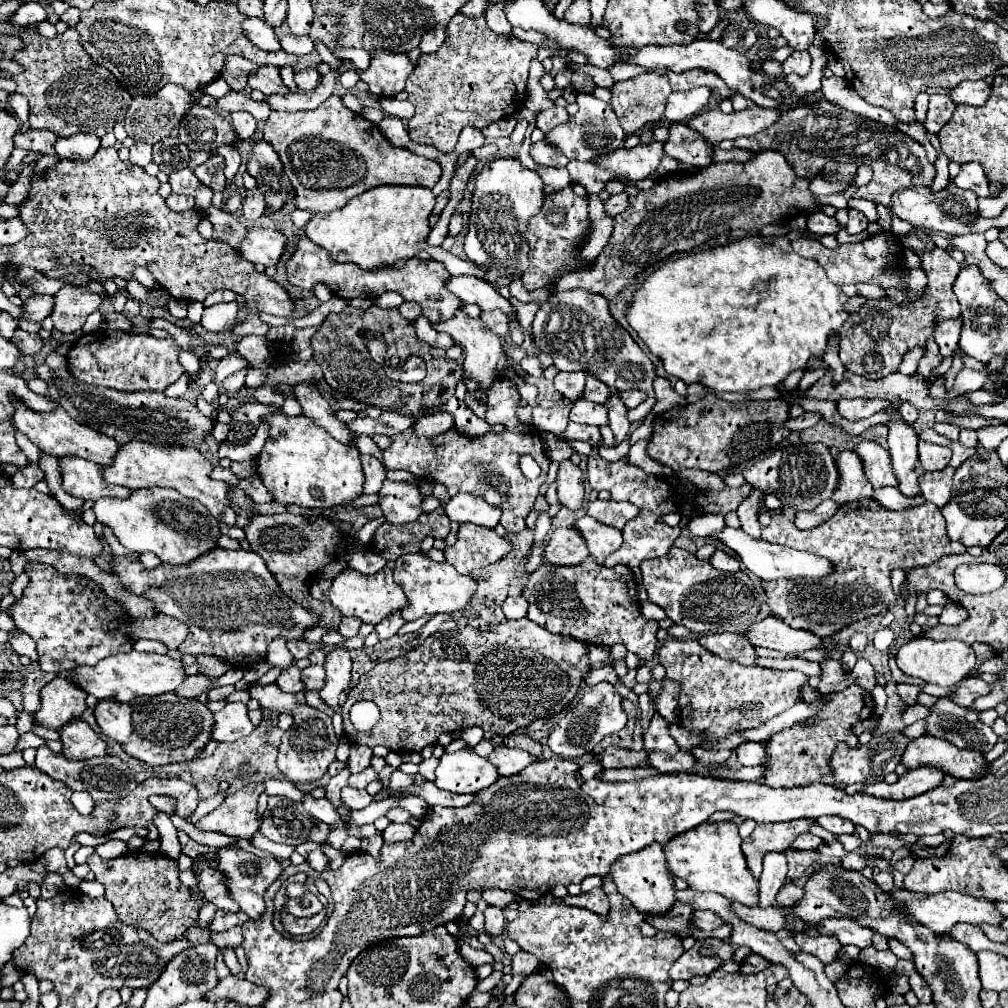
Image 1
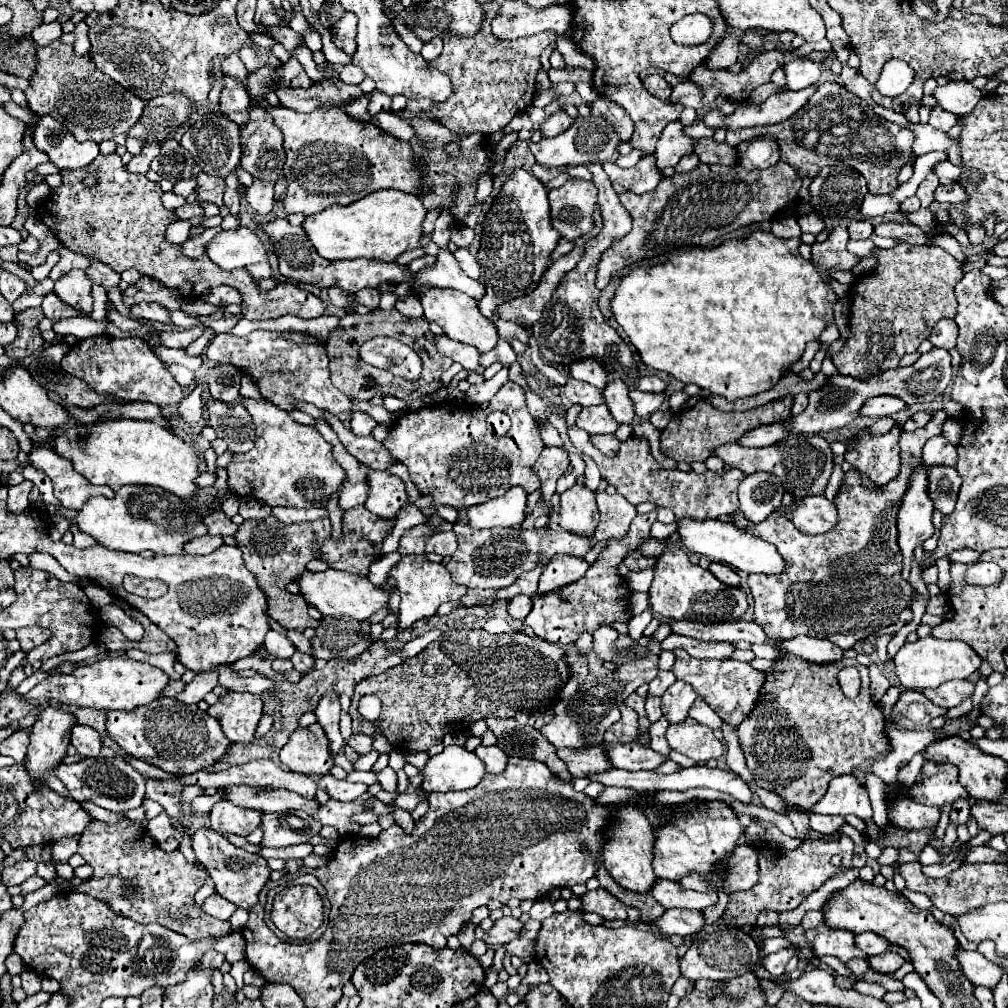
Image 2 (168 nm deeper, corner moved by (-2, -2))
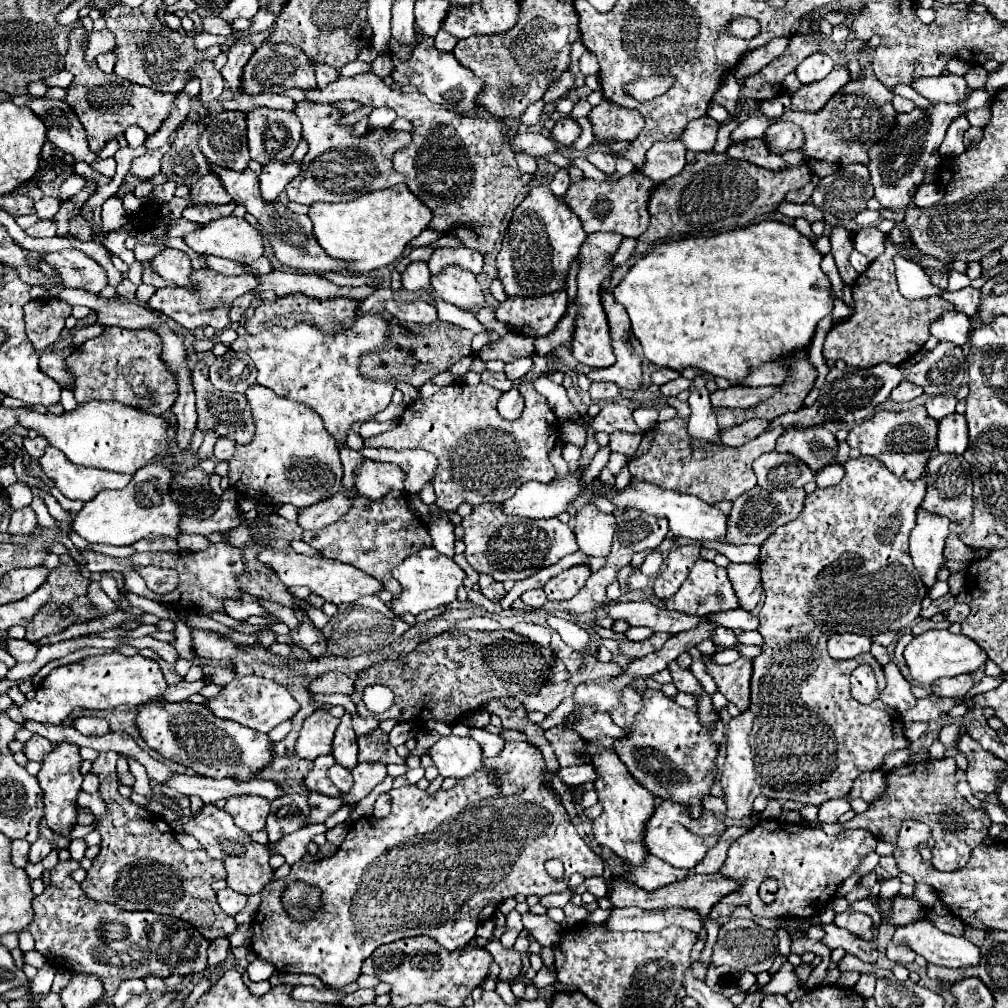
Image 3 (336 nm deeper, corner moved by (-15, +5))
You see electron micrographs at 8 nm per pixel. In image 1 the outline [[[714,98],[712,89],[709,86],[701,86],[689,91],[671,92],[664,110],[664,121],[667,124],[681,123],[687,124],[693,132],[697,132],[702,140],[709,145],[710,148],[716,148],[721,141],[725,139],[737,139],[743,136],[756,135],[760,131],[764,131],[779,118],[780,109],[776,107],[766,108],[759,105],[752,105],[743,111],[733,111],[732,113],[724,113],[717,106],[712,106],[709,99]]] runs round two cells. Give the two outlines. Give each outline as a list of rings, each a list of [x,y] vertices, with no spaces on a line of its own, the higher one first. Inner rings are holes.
[[[701,86],[689,91],[671,92],[664,110],[664,121],[667,124],[687,122],[702,111],[712,107],[709,99],[714,98],[709,86]]]
[[[752,105],[743,111],[724,113],[717,106],[702,111],[689,118],[687,124],[693,132],[697,132],[710,148],[716,148],[725,139],[737,139],[743,136],[756,135],[764,131],[779,118],[780,109]]]

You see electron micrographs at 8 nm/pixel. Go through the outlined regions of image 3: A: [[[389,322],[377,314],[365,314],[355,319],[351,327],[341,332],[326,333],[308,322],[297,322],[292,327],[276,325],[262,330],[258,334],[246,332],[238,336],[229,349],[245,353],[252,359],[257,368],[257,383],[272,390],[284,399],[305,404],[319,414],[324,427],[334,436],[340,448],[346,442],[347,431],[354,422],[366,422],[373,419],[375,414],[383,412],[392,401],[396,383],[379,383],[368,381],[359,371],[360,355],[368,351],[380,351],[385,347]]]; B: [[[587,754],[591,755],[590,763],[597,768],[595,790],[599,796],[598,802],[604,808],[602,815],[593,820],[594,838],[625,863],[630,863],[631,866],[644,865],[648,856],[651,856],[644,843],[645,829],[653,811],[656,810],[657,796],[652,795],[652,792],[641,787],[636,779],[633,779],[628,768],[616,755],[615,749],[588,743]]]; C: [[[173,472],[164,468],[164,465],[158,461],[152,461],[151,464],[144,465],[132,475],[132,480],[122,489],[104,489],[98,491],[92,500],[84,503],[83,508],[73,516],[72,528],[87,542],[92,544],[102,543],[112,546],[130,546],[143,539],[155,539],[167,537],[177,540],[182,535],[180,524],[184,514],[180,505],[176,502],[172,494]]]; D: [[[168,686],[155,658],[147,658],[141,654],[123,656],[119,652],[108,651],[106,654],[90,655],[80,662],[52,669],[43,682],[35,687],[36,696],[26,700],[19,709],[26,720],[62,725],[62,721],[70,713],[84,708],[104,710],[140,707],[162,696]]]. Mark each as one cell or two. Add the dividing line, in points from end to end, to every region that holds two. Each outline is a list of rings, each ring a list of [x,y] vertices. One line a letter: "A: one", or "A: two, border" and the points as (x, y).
A: one
B: one
C: one
D: one

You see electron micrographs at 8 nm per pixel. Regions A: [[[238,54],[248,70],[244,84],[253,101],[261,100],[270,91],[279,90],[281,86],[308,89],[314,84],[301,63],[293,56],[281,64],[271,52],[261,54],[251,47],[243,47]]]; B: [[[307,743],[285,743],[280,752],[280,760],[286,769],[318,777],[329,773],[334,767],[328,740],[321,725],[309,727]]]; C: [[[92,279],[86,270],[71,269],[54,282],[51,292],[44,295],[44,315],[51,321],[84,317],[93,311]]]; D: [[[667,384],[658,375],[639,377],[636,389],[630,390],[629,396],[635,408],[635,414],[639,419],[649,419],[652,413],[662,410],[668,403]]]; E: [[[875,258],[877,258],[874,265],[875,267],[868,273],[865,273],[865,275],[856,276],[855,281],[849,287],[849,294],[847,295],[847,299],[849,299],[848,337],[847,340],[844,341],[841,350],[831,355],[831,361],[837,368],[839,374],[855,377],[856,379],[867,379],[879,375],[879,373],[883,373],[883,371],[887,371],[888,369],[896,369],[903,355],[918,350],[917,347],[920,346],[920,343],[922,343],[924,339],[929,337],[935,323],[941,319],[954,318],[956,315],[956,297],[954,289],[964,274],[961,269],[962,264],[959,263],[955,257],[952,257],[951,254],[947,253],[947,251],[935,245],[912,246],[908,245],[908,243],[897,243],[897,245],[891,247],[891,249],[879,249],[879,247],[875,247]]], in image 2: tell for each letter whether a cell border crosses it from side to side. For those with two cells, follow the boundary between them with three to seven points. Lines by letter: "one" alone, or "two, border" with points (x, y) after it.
A: two, border (279, 63), (275, 65), (263, 63), (248, 72)
B: one
C: two, border (52, 291), (65, 302), (79, 307), (85, 313)
D: two, border (636, 389), (650, 392), (664, 392)
E: one

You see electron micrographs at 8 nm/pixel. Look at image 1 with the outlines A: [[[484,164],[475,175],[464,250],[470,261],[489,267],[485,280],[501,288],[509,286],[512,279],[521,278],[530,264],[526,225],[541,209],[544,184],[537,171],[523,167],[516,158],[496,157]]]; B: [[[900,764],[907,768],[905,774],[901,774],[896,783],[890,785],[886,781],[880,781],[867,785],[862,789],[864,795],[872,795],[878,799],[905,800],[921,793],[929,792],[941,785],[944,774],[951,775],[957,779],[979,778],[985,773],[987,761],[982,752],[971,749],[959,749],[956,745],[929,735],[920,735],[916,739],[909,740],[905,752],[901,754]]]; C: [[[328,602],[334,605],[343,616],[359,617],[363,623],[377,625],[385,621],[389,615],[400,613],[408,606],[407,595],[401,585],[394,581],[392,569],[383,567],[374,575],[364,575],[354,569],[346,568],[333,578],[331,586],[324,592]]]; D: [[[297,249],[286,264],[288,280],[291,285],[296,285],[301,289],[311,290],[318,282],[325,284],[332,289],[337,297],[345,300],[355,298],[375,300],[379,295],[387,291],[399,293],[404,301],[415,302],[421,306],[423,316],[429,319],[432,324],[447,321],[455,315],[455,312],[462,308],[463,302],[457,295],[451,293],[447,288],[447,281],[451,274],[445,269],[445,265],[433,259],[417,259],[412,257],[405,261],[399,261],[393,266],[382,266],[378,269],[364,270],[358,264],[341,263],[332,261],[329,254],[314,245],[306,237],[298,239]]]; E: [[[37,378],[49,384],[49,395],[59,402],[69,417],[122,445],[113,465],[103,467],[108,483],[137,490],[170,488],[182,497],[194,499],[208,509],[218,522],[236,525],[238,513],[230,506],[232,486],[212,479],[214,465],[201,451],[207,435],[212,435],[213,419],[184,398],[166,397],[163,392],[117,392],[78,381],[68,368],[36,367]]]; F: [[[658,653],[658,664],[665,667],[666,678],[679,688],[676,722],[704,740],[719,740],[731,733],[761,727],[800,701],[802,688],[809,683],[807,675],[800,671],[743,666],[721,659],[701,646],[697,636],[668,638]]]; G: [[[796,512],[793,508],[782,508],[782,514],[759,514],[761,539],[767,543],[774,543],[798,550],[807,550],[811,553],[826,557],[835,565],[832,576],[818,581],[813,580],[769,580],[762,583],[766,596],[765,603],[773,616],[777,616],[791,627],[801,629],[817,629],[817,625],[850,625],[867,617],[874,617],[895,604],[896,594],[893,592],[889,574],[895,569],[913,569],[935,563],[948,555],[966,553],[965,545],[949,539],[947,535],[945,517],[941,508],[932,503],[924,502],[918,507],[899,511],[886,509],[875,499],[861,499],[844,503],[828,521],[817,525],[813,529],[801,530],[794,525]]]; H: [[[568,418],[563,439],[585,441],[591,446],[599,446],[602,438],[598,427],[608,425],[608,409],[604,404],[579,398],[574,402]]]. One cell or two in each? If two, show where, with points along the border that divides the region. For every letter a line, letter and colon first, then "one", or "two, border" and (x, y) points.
A: one
B: two, border (907, 770), (929, 765), (939, 768), (944, 773)
C: one
D: one
E: two, border (122, 446), (131, 440), (141, 440), (153, 444), (194, 447), (200, 451)
F: one
G: one
H: two, border (569, 421), (591, 424), (597, 428)

